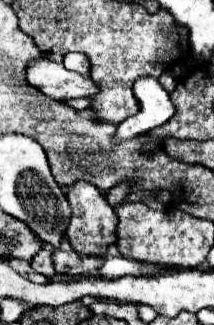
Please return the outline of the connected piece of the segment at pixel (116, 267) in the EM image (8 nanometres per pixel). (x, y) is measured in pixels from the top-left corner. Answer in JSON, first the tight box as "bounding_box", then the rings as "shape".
{"bounding_box":[98,256,168,278],"shape":[[[114,256],[114,258],[106,258],[106,262],[102,264],[102,268],[98,270],[100,278],[122,278],[122,276],[144,276],[144,274],[158,274],[168,270],[166,266],[154,266],[154,264],[142,264],[136,260],[126,260],[124,256]]]}

